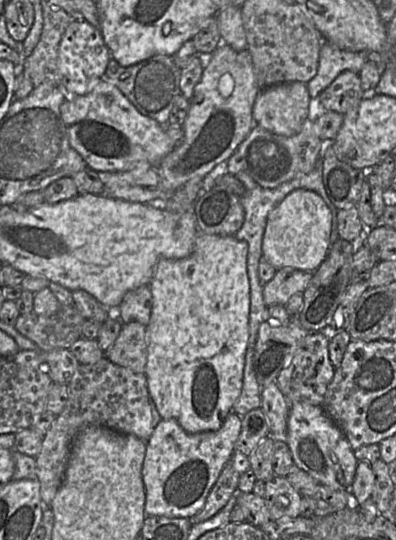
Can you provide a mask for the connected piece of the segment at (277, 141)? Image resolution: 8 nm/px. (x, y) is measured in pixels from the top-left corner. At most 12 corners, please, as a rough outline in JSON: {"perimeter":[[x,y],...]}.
{"perimeter":[[314,117],[289,137],[254,123],[227,160],[276,188],[309,173],[327,143]]}

